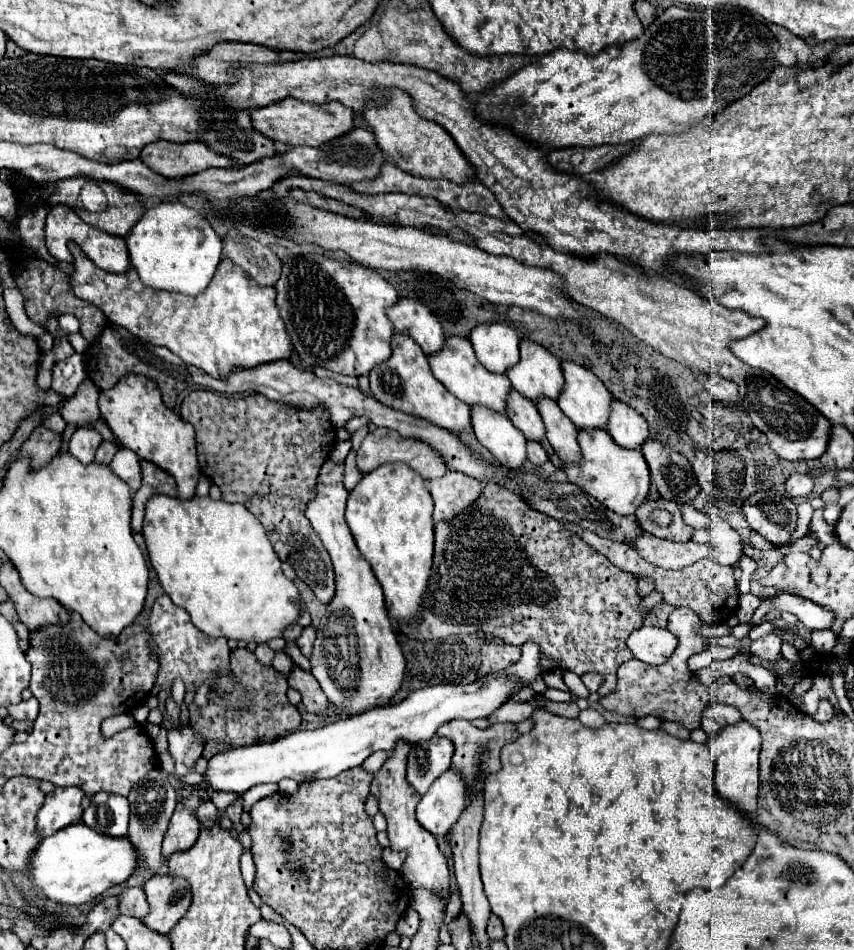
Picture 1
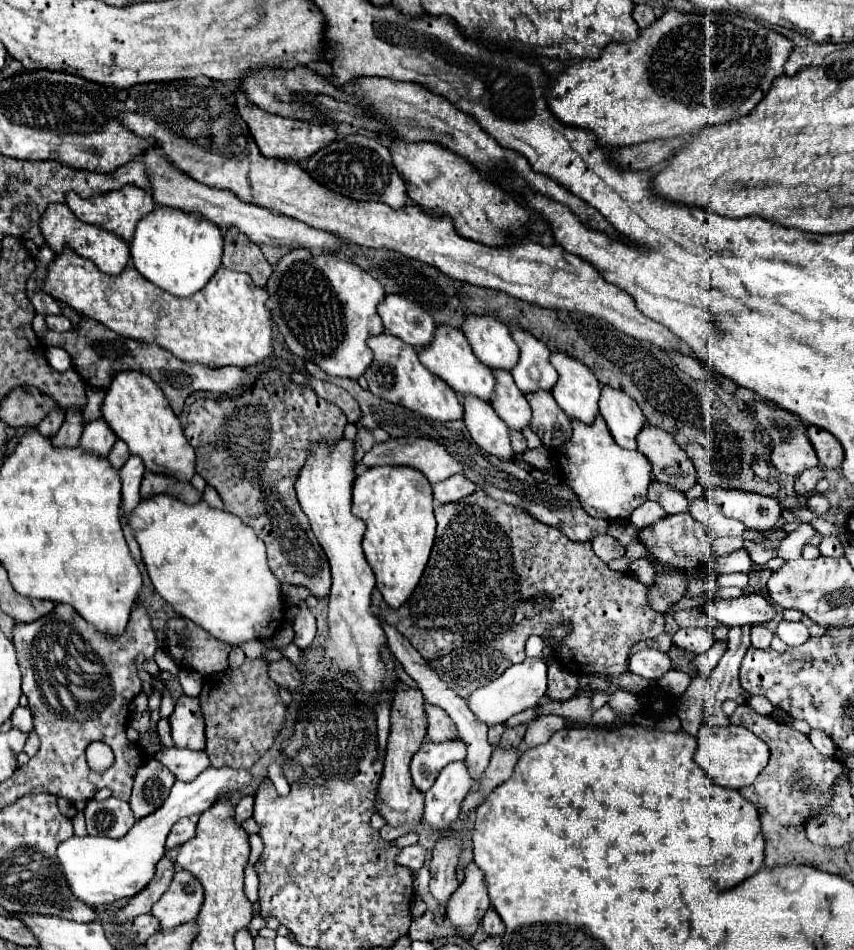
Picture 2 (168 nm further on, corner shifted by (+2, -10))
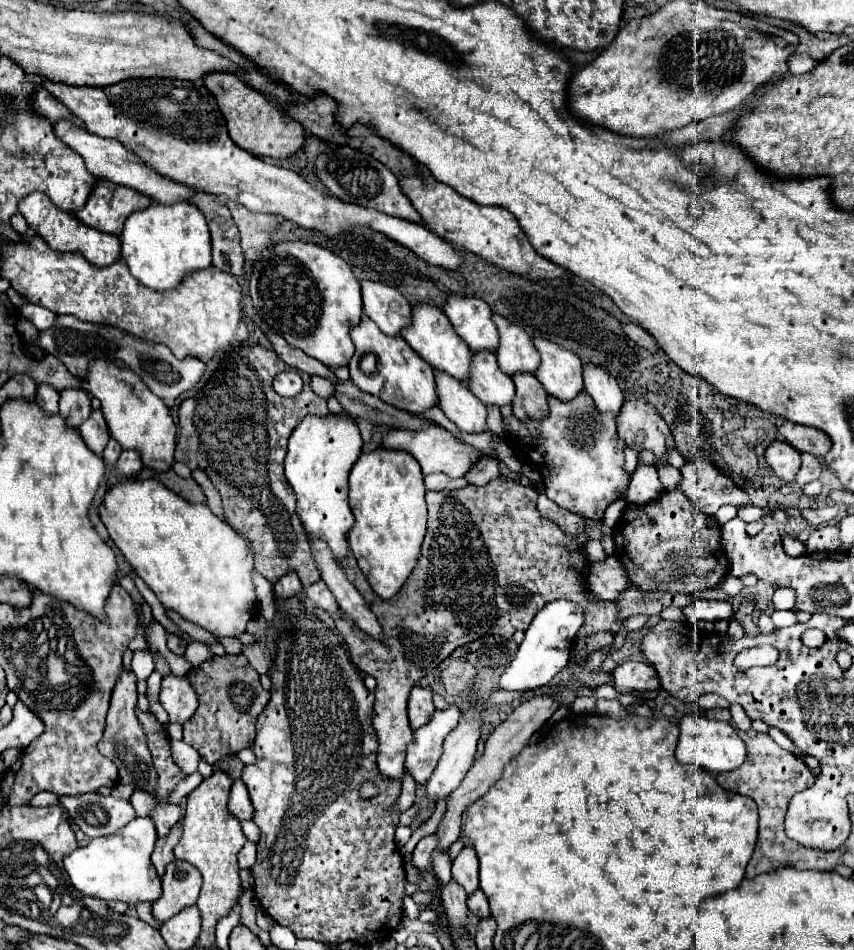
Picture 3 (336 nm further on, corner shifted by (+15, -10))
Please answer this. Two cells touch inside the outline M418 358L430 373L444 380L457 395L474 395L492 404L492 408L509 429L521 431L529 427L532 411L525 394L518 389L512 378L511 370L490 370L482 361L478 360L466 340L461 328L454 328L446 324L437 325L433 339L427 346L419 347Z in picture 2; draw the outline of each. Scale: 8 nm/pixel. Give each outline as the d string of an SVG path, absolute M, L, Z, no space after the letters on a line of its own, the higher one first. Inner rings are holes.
M446 324L437 325L433 339L427 346L419 347L418 358L430 373L444 380L457 395L474 395L483 401L489 402L494 393L495 378L493 370L490 370L482 361L478 360L466 340L461 328L454 328Z
M493 370L494 393L489 403L509 429L521 431L529 427L532 411L525 394L518 389L511 370Z

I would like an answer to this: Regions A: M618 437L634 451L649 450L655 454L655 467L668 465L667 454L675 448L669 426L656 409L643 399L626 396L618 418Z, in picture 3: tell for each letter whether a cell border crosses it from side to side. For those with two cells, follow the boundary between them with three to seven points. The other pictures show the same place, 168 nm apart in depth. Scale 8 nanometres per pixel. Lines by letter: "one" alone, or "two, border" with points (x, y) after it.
A: one

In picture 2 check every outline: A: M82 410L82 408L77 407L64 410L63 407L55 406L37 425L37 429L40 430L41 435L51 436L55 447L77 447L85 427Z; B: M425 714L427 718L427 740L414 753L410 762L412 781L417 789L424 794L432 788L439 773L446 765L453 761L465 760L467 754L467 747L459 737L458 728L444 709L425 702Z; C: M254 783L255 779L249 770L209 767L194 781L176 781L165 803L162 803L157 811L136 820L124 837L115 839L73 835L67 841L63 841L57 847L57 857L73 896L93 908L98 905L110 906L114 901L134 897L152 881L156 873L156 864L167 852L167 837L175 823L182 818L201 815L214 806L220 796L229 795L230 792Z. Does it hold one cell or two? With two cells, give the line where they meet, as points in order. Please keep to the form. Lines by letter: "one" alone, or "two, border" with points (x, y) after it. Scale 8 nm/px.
A: two, border (67, 410), (59, 428), (51, 436)
B: two, border (458, 737), (449, 738), (441, 742), (427, 740)
C: one

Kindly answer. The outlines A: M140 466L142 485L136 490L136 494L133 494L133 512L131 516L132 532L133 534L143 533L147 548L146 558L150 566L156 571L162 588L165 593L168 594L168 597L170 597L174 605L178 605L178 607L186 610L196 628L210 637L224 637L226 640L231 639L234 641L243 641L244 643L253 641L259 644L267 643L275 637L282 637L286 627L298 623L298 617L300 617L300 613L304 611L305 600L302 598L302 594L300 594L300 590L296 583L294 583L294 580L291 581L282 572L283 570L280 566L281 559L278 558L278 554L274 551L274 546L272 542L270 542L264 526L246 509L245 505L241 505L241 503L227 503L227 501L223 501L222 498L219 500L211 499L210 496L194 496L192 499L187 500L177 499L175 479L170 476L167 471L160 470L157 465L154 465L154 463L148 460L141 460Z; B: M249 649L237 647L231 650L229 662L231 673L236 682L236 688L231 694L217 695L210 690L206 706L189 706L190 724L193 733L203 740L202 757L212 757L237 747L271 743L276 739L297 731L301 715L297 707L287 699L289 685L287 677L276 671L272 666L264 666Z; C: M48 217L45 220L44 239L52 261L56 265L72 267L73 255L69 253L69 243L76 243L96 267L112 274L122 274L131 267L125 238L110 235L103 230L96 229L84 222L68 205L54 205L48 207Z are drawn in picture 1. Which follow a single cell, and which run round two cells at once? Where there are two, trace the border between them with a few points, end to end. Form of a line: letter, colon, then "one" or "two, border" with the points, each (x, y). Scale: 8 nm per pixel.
A: two, border (176, 498), (174, 496), (157, 494), (146, 503), (142, 520), (143, 532)
B: one
C: one

